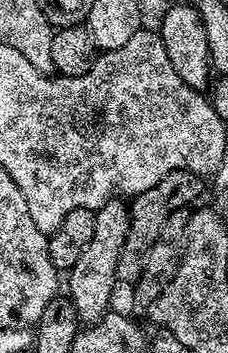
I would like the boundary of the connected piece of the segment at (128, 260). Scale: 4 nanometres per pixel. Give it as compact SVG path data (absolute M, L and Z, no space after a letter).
M170 171L162 181L153 185L153 189L145 189L130 200L129 233L125 237L125 245L117 261L117 280L120 284L134 285L139 280L149 249L164 234L163 226L170 221L174 211L192 206L190 203L203 191L203 183L204 176L192 171Z

